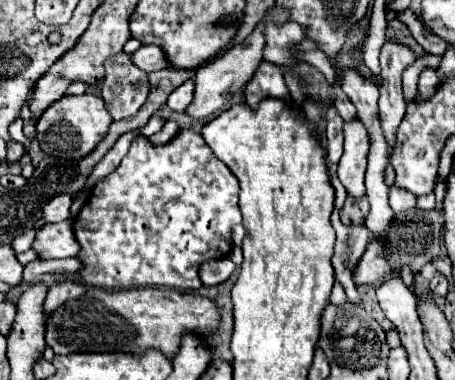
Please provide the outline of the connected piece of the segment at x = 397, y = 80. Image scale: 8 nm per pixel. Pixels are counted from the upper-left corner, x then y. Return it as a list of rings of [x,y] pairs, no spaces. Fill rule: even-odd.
[[[385,43],[381,49],[381,95],[379,119],[383,135],[389,143],[389,155],[395,147],[395,133],[405,115],[405,101],[401,95],[401,73],[415,63],[415,53],[397,43]]]

